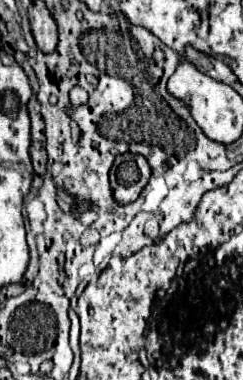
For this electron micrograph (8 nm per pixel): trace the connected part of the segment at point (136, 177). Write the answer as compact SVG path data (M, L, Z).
M121 154L109 172L113 198L117 204L131 204L151 178L151 168L141 154Z

